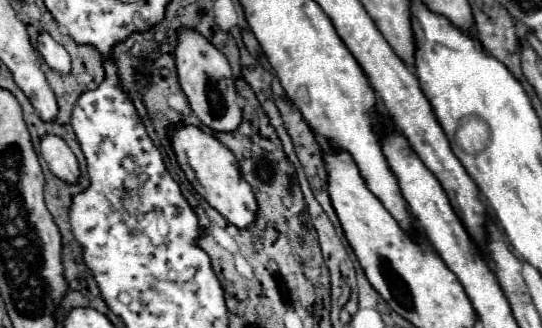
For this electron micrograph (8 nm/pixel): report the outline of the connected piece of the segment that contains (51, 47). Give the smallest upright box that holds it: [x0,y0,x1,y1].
[37,31,71,73]

